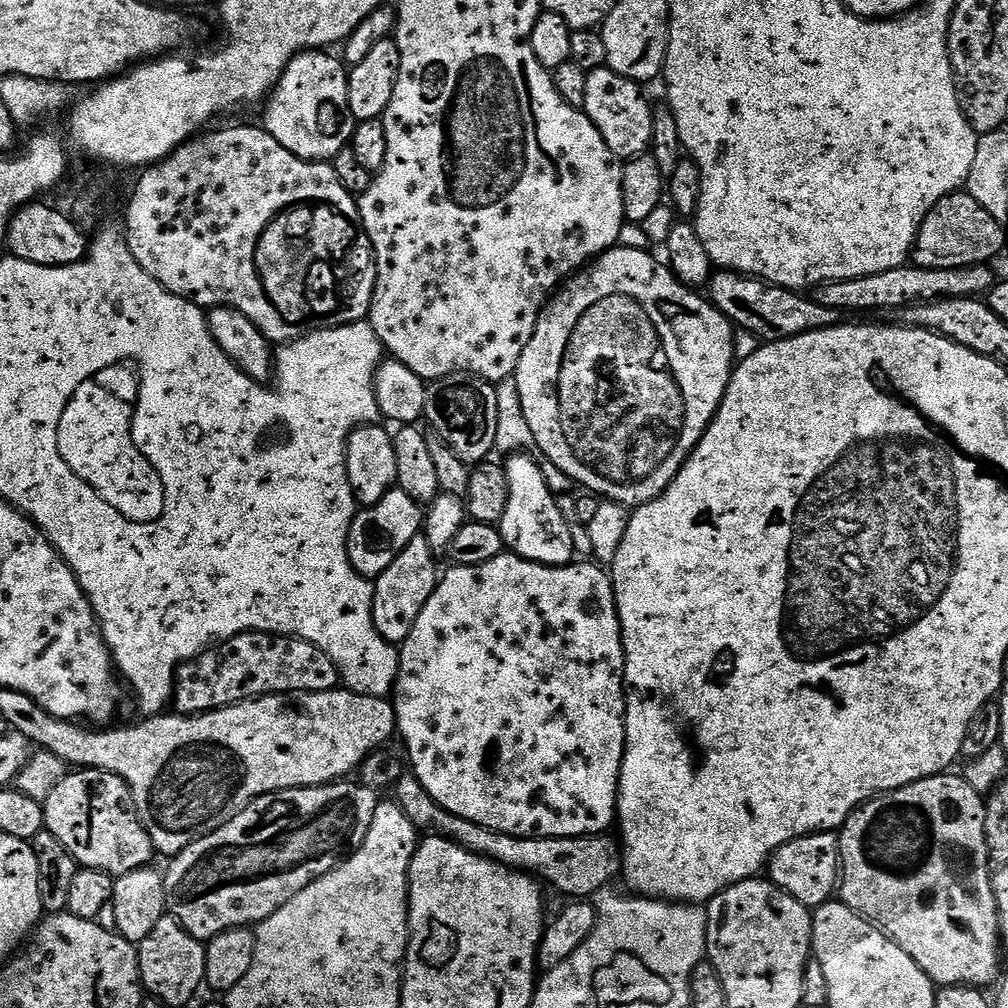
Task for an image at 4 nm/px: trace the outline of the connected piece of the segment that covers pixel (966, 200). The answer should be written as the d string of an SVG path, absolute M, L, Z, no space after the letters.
M967 191L951 192L942 198L926 214L916 232L916 241L912 244L910 260L918 268L972 268L975 264L987 265L1000 252L1001 221L992 217L991 211L984 208L972 196L967 196Z

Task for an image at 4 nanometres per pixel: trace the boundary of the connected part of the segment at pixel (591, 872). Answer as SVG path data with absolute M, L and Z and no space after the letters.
M404 774L399 777L394 791L397 792L398 803L404 809L412 827L417 830L423 830L428 834L445 836L453 843L465 848L467 852L472 852L476 856L485 856L487 860L513 868L515 872L526 872L530 876L535 876L537 880L548 884L552 888L557 888L564 898L591 898L595 896L598 890L609 887L613 883L612 875L618 872L618 848L612 845L611 835L601 834L599 836L567 836L566 838L538 838L537 836L511 836L505 832L495 832L486 826L478 826L466 818L451 816L445 808L438 806L434 798L426 794L426 790L416 781L415 776Z

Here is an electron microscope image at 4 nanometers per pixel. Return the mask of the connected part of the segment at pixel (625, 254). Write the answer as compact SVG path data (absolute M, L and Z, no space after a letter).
M610 248L603 252L591 267L569 279L563 291L541 311L536 328L528 339L528 345L522 350L514 377L518 386L518 398L522 402L522 414L526 414L526 422L530 426L535 447L544 451L547 463L563 472L569 481L576 483L577 480L584 487L582 489L589 493L613 504L625 506L648 504L657 500L667 490L670 482L679 474L680 468L688 461L692 449L704 437L704 432L709 422L715 418L716 411L720 409L720 403L732 377L734 361L737 359L732 321L713 308L701 293L700 297L696 293L699 291L680 283L671 271L661 261L660 265L650 253L651 251L643 248Z

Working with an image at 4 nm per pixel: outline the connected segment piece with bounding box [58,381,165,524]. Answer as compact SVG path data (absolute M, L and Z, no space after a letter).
M92 381L78 386L59 419L59 456L108 505L139 524L152 524L165 510L165 488L135 444L134 408Z

